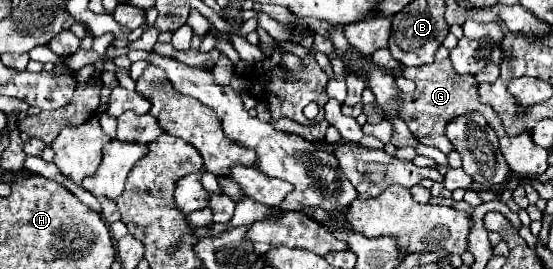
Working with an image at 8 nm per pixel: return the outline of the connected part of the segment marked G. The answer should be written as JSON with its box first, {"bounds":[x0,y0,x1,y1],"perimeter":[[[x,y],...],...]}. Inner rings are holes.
{"bounds":[399,45,505,155],"perimeter":[[[443,45],[437,49],[435,61],[431,65],[405,67],[403,77],[411,79],[415,83],[415,91],[411,95],[399,95],[399,117],[407,123],[409,131],[415,135],[415,139],[419,143],[437,147],[439,151],[449,155],[453,151],[453,147],[451,147],[451,141],[445,137],[445,125],[451,119],[455,119],[459,115],[467,115],[472,111],[478,111],[485,117],[485,121],[497,133],[499,139],[505,135],[503,125],[499,123],[499,117],[495,111],[489,105],[479,101],[477,79],[473,75],[455,73],[455,69],[451,67],[451,61],[449,61],[449,53]]]}

